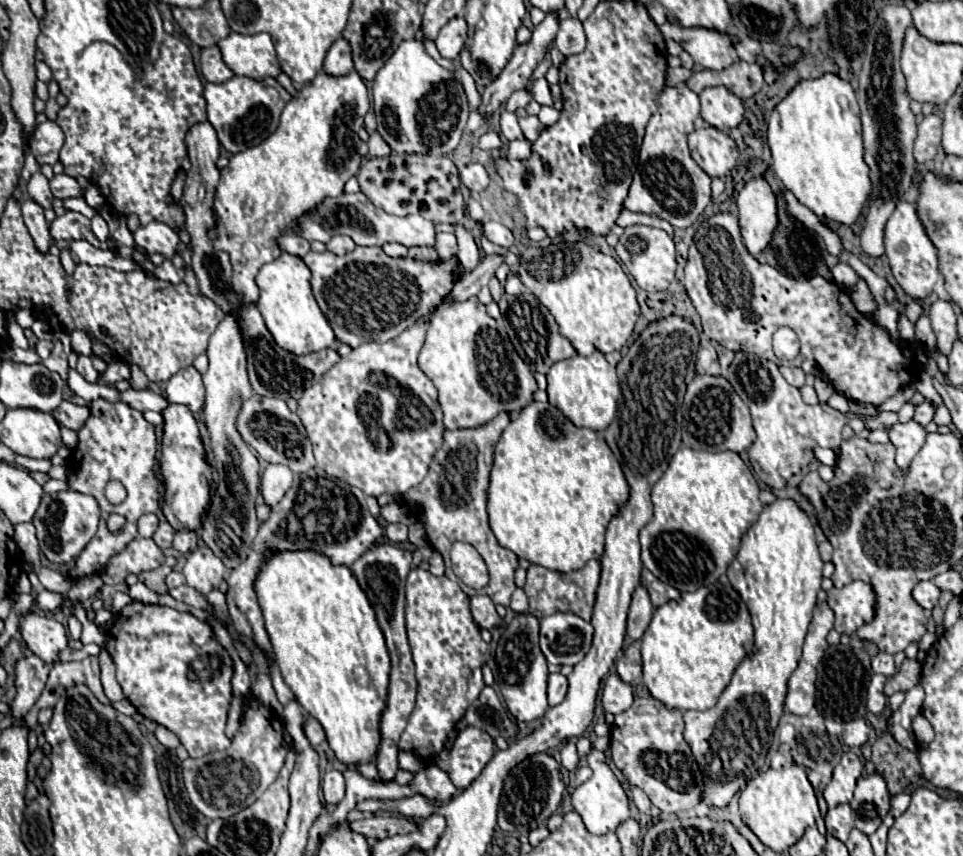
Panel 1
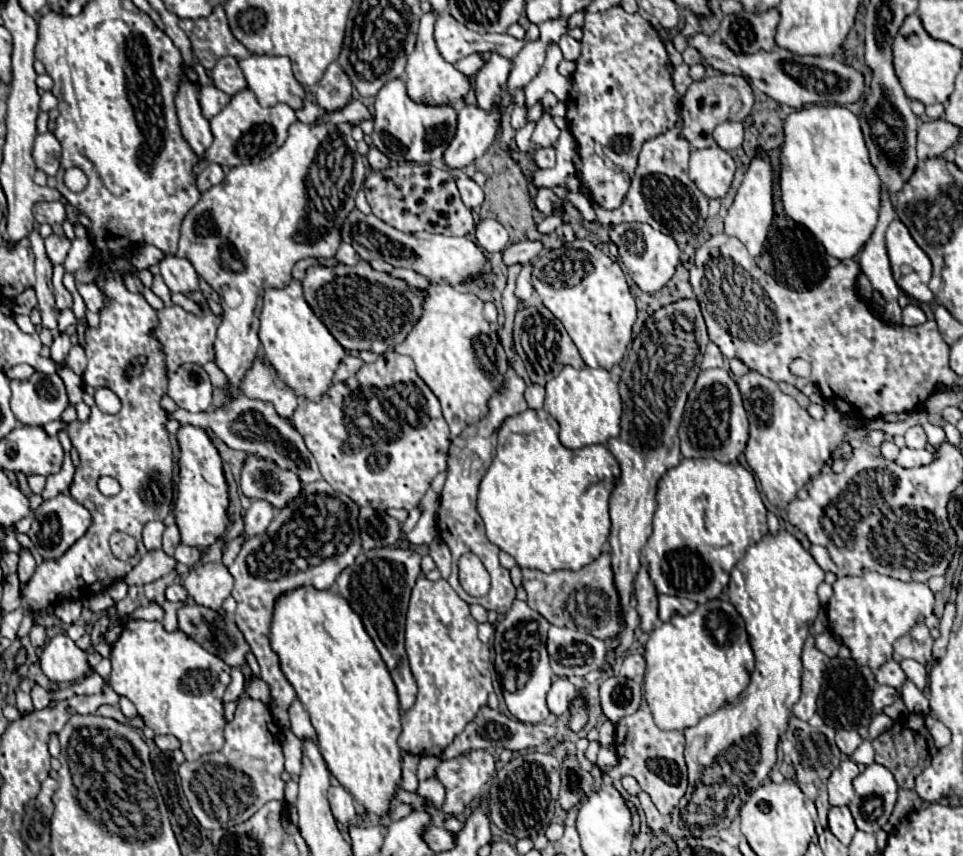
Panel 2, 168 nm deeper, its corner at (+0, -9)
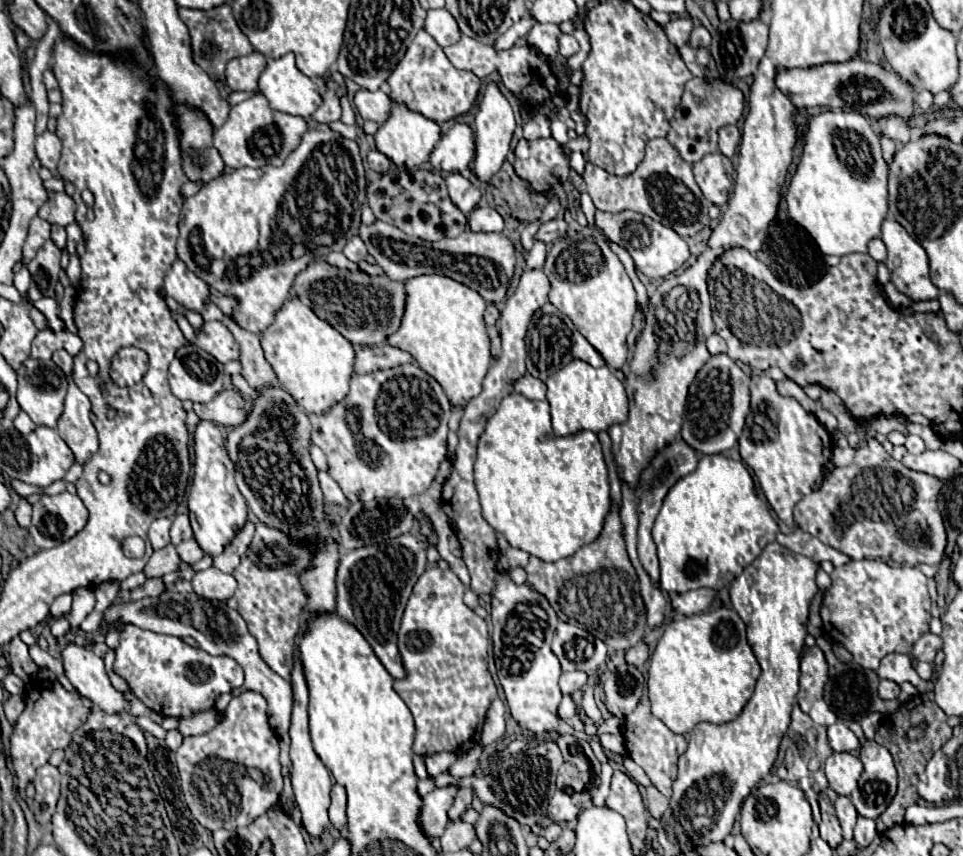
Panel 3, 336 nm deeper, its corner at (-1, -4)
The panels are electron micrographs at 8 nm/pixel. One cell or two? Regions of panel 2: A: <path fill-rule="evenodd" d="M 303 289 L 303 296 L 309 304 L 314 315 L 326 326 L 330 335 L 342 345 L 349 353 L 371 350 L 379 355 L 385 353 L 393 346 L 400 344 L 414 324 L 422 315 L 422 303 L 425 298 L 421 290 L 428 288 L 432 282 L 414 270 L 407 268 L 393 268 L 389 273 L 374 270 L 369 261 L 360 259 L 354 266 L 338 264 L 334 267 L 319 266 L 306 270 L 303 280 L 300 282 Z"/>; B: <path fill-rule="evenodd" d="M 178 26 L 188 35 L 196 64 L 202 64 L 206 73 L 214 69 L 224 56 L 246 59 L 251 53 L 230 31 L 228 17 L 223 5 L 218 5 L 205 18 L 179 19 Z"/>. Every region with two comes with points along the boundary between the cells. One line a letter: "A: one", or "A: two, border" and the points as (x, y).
A: two, border (387, 273), (398, 279), (401, 278), (410, 287), (420, 290)
B: one

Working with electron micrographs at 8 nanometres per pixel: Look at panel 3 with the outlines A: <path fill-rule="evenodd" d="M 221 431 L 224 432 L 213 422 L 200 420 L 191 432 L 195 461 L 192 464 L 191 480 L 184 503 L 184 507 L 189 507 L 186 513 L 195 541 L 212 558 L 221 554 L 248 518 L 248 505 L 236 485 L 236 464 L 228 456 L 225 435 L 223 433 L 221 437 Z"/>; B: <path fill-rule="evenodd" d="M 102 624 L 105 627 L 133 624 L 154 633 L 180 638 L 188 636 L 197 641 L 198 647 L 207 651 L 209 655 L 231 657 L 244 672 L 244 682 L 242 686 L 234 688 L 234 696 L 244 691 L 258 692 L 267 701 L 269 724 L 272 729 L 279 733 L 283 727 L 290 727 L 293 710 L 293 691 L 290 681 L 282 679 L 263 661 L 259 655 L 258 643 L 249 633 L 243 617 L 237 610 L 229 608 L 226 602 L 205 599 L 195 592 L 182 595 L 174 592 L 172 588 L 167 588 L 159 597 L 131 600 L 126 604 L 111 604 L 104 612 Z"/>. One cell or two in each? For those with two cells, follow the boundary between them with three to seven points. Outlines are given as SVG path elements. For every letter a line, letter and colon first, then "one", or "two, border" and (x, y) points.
A: one
B: one

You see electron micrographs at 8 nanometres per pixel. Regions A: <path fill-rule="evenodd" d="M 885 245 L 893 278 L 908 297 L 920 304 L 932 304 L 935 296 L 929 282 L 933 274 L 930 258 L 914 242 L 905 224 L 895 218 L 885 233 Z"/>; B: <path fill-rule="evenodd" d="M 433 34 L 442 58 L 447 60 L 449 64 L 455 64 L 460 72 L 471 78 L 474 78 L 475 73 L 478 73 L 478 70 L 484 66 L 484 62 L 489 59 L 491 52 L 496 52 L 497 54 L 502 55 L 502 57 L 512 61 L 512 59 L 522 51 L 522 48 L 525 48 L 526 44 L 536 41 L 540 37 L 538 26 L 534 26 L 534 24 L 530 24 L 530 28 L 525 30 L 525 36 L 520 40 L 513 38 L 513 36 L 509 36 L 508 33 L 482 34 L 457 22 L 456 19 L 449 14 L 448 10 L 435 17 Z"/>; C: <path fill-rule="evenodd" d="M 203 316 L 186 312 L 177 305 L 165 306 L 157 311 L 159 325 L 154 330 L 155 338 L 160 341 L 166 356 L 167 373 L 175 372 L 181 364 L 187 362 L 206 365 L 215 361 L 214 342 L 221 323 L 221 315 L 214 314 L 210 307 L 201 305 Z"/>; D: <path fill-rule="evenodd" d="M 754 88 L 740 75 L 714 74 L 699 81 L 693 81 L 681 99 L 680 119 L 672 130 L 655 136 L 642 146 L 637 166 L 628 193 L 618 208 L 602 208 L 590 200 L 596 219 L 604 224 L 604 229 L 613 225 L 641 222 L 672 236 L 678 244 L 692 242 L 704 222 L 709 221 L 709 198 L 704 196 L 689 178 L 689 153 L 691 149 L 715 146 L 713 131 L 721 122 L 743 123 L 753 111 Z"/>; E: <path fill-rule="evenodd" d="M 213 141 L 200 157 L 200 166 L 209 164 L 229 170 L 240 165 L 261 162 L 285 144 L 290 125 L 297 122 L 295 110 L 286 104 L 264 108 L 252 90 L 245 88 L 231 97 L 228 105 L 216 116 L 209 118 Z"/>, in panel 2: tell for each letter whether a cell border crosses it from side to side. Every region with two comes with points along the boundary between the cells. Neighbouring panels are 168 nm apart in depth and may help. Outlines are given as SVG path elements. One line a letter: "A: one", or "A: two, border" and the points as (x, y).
A: one
B: two, border (490, 53), (487, 50), (481, 52), (474, 51), (454, 63)
C: one
D: two, border (680, 118), (678, 133), (691, 148)
E: one

